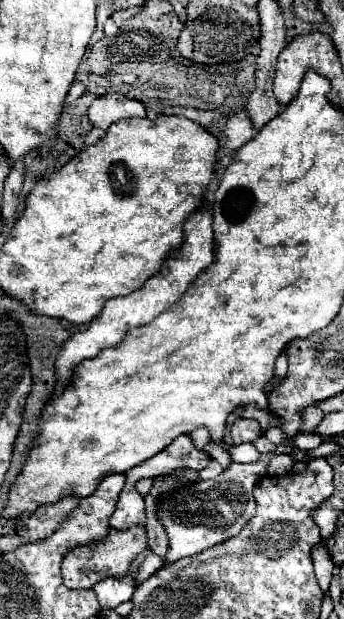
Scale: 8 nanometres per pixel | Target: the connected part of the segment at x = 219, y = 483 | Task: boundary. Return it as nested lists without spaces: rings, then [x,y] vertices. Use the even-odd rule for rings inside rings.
[[[276,451],[260,456],[252,464],[232,462],[220,476],[212,480],[198,480],[194,484],[182,486],[174,490],[170,496],[158,498],[158,518],[168,536],[168,552],[164,556],[164,566],[172,564],[180,558],[194,556],[226,538],[232,538],[242,530],[242,526],[256,514],[256,502],[252,496],[254,484],[258,482],[258,474],[266,472],[266,466]]]

